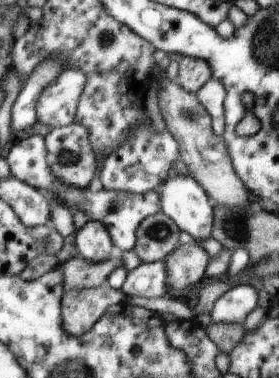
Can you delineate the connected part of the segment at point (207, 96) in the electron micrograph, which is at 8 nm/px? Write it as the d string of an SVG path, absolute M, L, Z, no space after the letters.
M210 78L199 91L194 92L197 100L201 102L203 108L210 116L210 126L215 135L222 135L224 128L223 99L225 90L219 80Z

